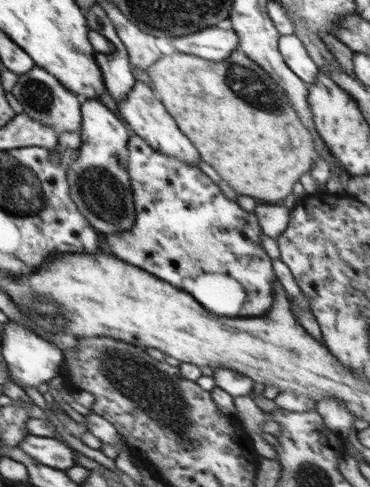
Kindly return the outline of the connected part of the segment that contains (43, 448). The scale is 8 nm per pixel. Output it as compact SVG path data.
M30 434L23 439L23 442L20 442L19 447L41 464L62 471L76 465L78 452L67 443L55 439L54 436L47 438Z

